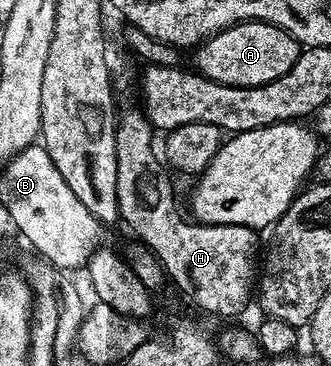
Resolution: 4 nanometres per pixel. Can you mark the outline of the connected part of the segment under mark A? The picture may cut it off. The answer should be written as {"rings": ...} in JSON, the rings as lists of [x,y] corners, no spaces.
{"rings":[[[243,20],[196,45],[195,68],[208,80],[227,86],[263,86],[267,82],[275,82],[275,78],[283,78],[283,74],[295,66],[302,51],[303,45],[287,30],[262,20]]]}

